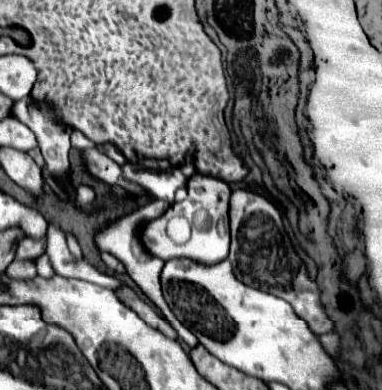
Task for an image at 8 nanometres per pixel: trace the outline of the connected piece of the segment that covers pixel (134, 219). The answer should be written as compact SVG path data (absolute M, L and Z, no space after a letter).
M152 200L150 204L140 206L136 212L120 218L120 220L114 222L110 228L102 230L102 232L96 236L96 244L98 244L98 248L100 248L102 252L108 250L108 252L112 252L116 258L120 258L120 262L126 266L126 272L130 274L130 278L132 278L132 280L140 286L140 290L160 308L160 312L162 312L164 318L172 324L172 328L178 332L178 336L180 336L190 348L196 348L196 346L198 346L198 338L196 338L188 328L184 328L184 326L180 324L180 320L172 314L172 310L168 308L168 304L166 304L166 300L164 300L162 284L160 284L160 272L162 272L162 268L164 268L164 260L158 258L158 256L148 254L148 250L138 242L138 234L140 234L142 226L146 226L152 218L160 218L160 216L166 212L166 208L168 208L168 204L162 202L162 200Z

